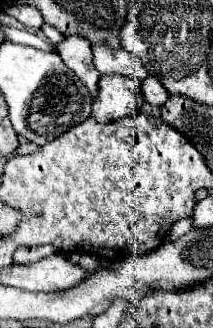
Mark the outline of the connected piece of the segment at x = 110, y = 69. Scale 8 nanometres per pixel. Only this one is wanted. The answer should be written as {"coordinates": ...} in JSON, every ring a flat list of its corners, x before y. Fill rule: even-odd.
{"coordinates":[[92,45,92,55,94,67,100,71,100,75,126,75,136,81,144,81,144,77,148,75,142,61,138,57,132,57,126,49]]}

